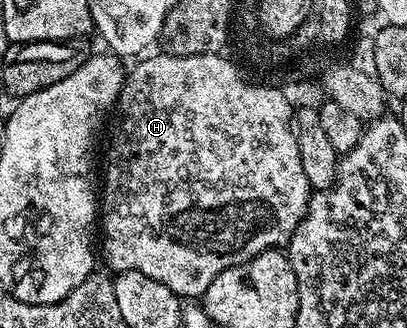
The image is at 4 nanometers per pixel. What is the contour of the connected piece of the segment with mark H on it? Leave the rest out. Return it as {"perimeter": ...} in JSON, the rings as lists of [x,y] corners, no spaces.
{"perimeter":[[[157,52],[153,58],[148,57],[141,57],[135,63],[137,66],[127,71],[124,87],[120,90],[120,123],[117,124],[116,135],[108,146],[108,167],[104,170],[102,197],[98,202],[98,226],[99,229],[104,229],[102,258],[103,261],[104,258],[108,261],[109,271],[137,270],[142,276],[148,276],[158,284],[166,284],[166,288],[179,294],[181,299],[196,300],[203,296],[206,288],[210,288],[210,284],[226,268],[241,266],[267,250],[287,247],[298,224],[304,219],[310,187],[306,174],[302,172],[302,158],[298,156],[294,106],[288,103],[287,96],[280,91],[282,89],[272,84],[247,82],[248,78],[238,69],[237,63],[232,60],[227,62],[223,53],[174,56]]]}

